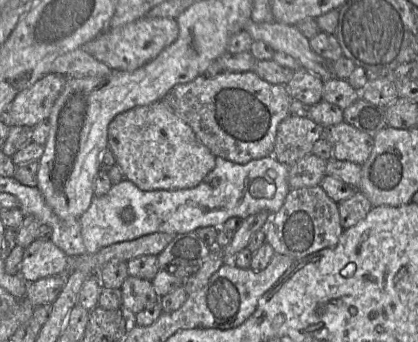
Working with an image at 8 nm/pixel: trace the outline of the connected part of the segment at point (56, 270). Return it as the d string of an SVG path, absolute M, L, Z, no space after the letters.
M35 239L24 250L19 274L26 282L65 275L69 257L51 239Z

